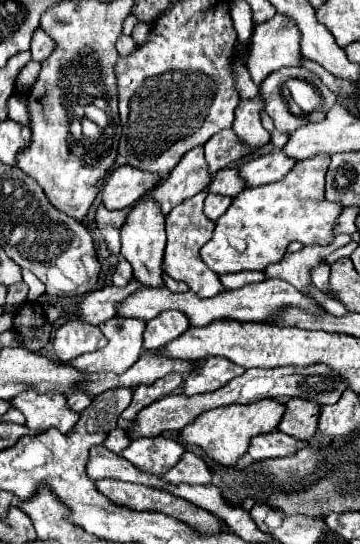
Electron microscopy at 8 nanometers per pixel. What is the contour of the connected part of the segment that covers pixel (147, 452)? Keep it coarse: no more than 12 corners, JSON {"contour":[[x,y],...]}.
{"contour":[[138,438],[120,452],[150,474],[166,474],[184,454],[176,440]]}

